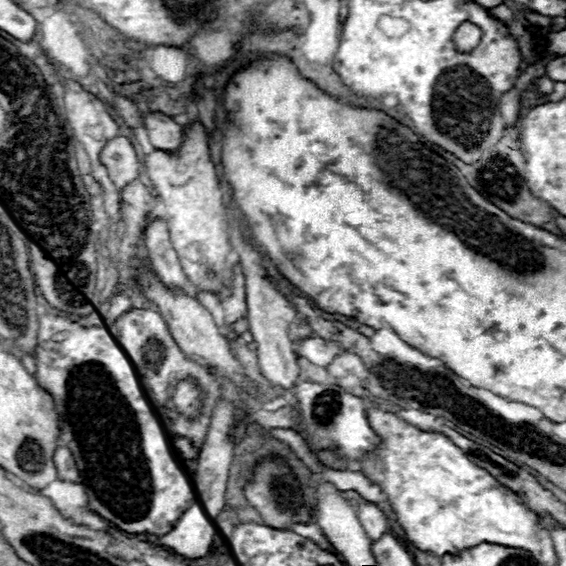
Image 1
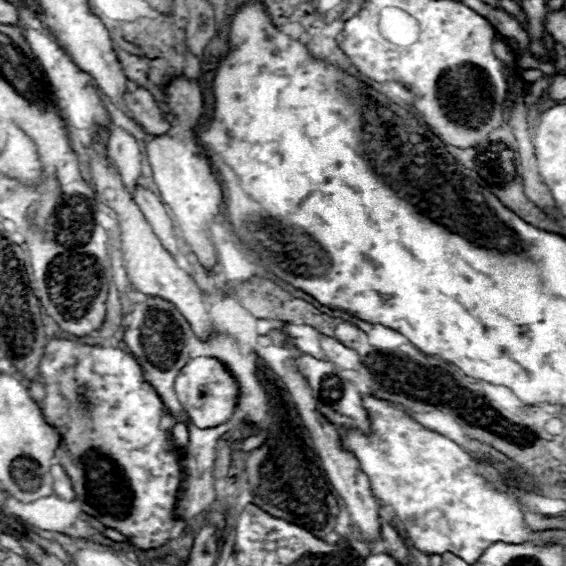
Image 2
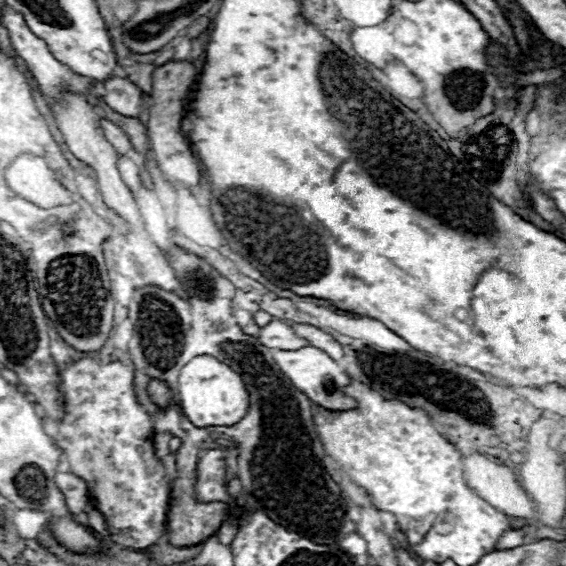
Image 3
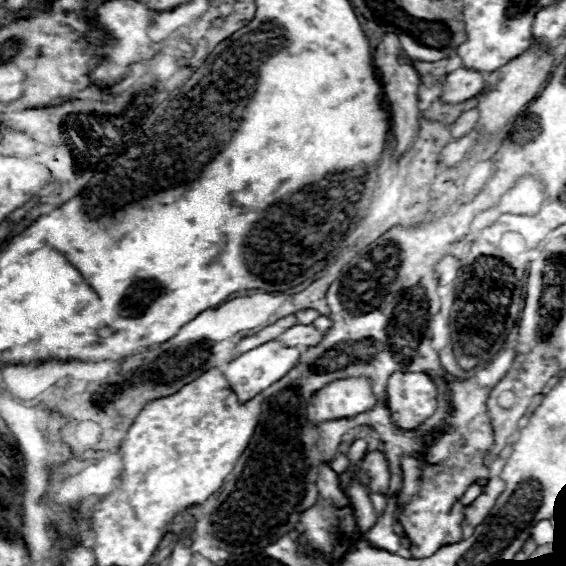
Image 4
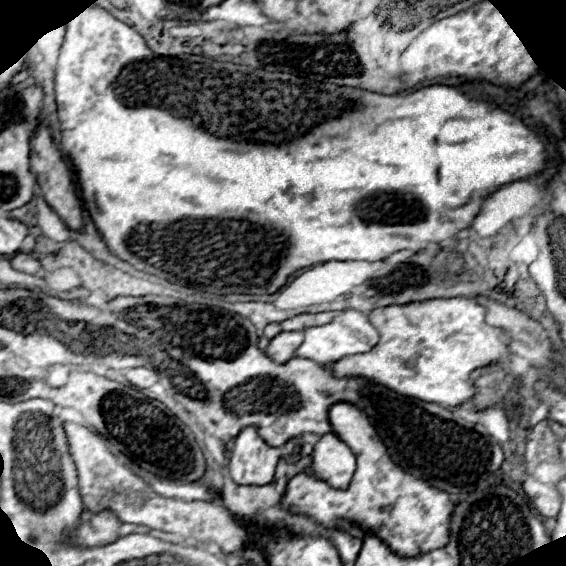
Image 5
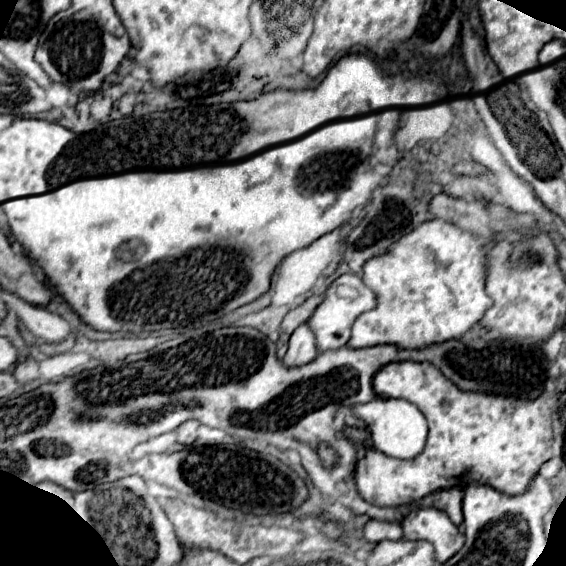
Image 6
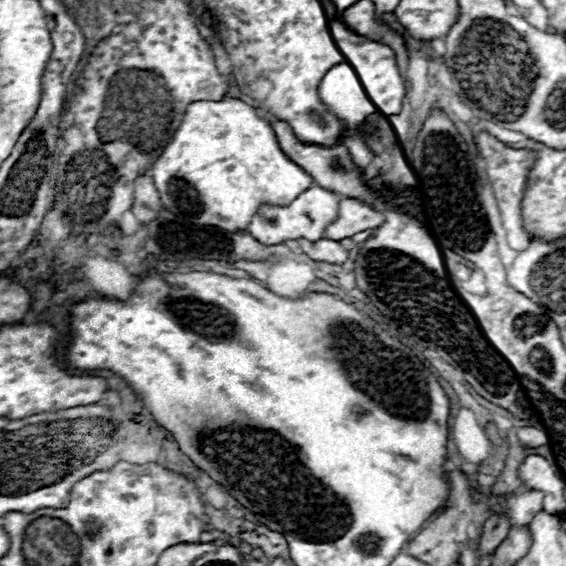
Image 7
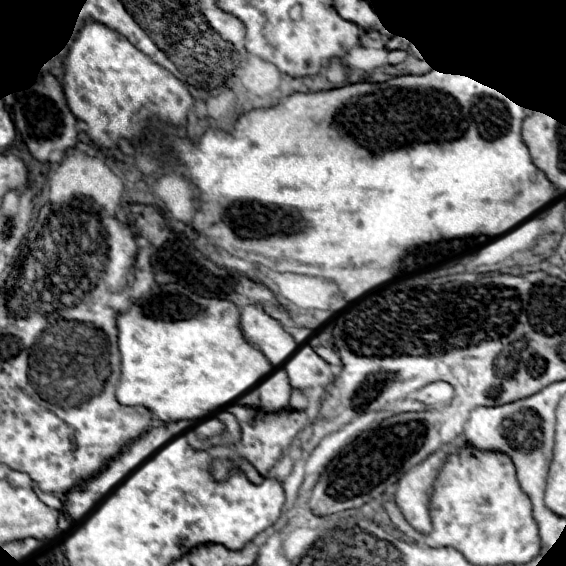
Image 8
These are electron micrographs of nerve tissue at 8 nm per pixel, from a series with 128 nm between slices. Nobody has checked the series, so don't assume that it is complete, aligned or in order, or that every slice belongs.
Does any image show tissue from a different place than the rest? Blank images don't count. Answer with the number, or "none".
none

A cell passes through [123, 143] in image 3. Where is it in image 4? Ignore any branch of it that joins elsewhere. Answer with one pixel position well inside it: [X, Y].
[464, 124]

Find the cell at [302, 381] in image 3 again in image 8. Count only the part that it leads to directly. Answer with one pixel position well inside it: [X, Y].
[264, 333]

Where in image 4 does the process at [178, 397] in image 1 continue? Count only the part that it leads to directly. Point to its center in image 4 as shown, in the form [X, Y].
[347, 397]

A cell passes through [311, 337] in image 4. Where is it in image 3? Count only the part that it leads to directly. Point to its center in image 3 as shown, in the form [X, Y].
[277, 335]

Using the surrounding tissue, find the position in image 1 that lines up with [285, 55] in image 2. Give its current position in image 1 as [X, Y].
[281, 57]

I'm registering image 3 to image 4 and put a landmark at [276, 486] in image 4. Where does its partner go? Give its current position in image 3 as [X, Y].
[289, 486]

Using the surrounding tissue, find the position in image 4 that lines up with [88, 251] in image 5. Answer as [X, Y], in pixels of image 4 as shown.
[418, 140]

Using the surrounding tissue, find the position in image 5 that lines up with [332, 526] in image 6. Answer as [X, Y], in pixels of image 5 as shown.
[229, 528]

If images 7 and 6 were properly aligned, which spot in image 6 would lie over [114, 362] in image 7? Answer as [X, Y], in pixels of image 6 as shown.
[323, 108]

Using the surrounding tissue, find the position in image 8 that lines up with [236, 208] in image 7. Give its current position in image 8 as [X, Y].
[206, 327]

